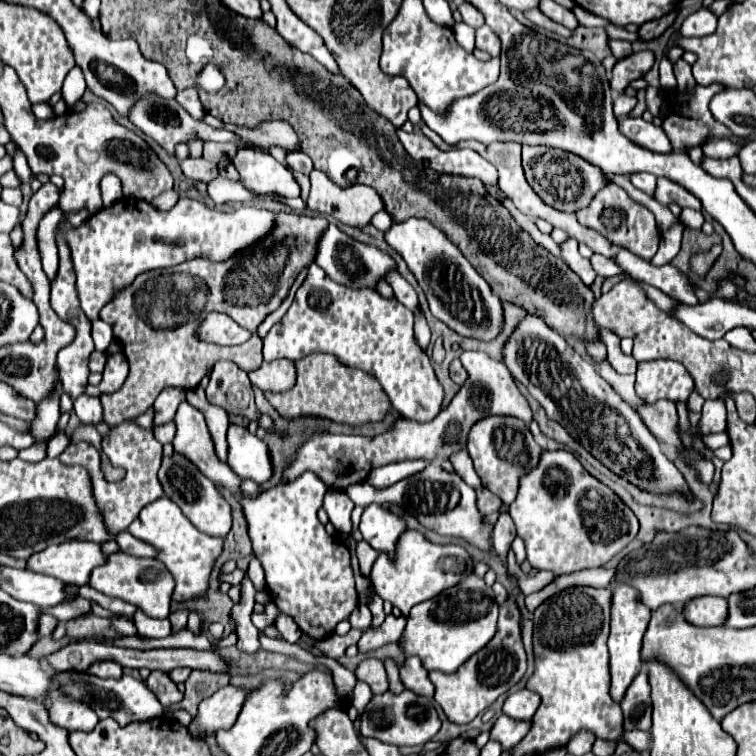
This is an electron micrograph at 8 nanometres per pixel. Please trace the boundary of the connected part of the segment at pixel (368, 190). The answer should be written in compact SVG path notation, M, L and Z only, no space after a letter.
M316 169L310 173L309 179L312 187L308 209L314 213L332 215L344 225L362 227L370 223L374 213L384 209L380 195L374 193L372 187L352 185L348 189L340 189L325 173Z

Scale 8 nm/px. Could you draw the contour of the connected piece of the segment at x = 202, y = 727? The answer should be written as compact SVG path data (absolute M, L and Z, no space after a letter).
M234 685L222 687L212 697L200 703L198 717L194 717L188 729L192 733L202 733L202 735L228 729L230 725L234 725L246 697L248 693L242 687L234 687Z

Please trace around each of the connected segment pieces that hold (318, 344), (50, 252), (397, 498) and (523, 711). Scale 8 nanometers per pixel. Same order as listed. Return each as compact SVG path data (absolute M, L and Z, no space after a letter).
M312 267L292 307L268 331L264 339L264 361L296 361L318 351L336 355L344 365L374 373L388 393L392 407L402 417L426 423L438 415L444 389L434 375L428 355L416 345L414 313L398 303L396 297L384 299L372 287L352 289L338 285L324 269Z
M52 209L48 215L44 215L44 219L38 223L36 229L36 241L38 241L38 251L40 251L40 259L42 259L42 269L44 273L50 277L56 275L58 269L58 249L56 249L56 227L60 223L60 209Z
M430 465L422 473L402 479L384 489L374 489L370 483L362 481L358 485L350 485L348 489L344 489L344 493L356 505L362 505L362 507L368 507L370 503L378 503L378 505L398 503L408 513L414 513L416 519L426 529L432 529L432 531L436 531L440 535L448 535L448 537L462 537L482 551L488 551L492 547L492 527L484 523L484 517L476 509L476 491L472 487L468 487L458 475L448 473L438 465Z
M522 689L514 695L508 695L504 703L504 713L512 719L532 719L540 707L540 695L528 689Z

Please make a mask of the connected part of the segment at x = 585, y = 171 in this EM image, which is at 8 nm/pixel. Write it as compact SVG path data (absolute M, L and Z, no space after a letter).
M522 147L522 165L528 183L536 191L536 195L546 201L550 207L566 213L576 213L578 209L584 209L590 205L594 195L608 183L604 177L604 171L582 157L574 153L566 153L560 149L550 149L550 147Z

